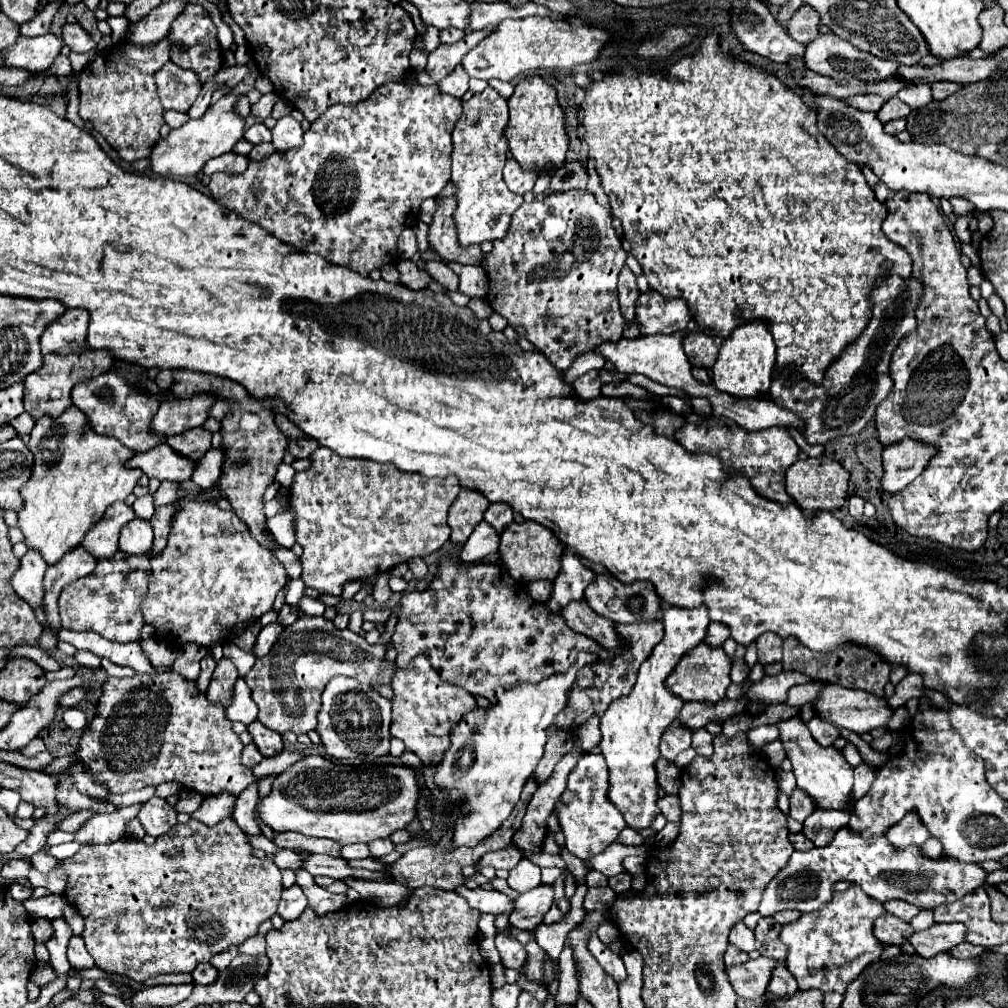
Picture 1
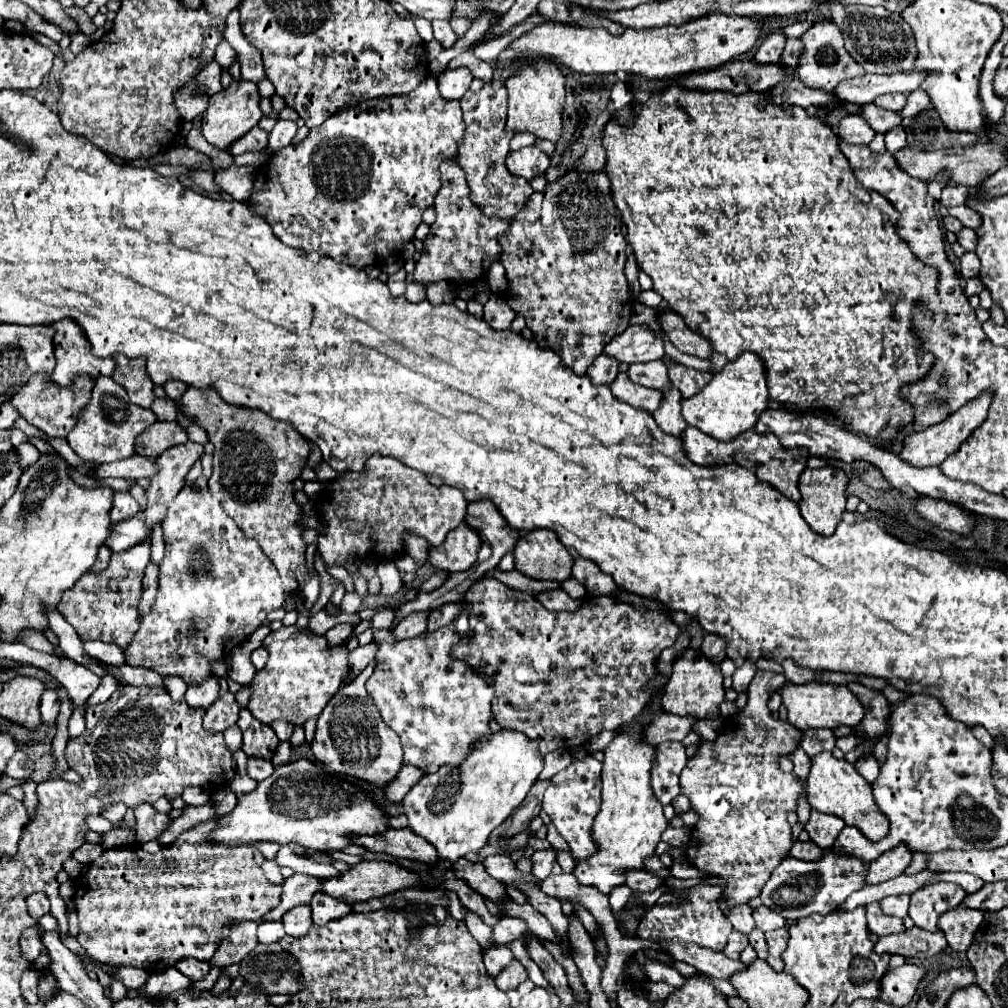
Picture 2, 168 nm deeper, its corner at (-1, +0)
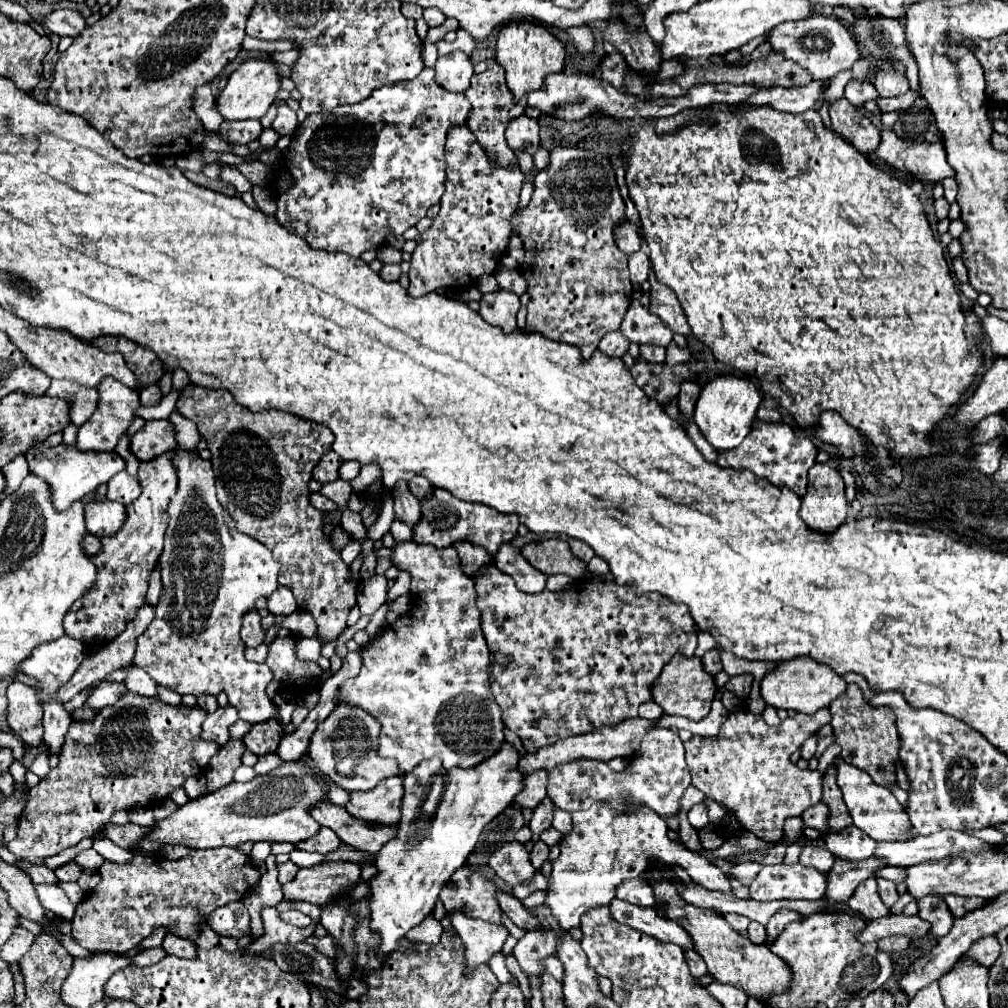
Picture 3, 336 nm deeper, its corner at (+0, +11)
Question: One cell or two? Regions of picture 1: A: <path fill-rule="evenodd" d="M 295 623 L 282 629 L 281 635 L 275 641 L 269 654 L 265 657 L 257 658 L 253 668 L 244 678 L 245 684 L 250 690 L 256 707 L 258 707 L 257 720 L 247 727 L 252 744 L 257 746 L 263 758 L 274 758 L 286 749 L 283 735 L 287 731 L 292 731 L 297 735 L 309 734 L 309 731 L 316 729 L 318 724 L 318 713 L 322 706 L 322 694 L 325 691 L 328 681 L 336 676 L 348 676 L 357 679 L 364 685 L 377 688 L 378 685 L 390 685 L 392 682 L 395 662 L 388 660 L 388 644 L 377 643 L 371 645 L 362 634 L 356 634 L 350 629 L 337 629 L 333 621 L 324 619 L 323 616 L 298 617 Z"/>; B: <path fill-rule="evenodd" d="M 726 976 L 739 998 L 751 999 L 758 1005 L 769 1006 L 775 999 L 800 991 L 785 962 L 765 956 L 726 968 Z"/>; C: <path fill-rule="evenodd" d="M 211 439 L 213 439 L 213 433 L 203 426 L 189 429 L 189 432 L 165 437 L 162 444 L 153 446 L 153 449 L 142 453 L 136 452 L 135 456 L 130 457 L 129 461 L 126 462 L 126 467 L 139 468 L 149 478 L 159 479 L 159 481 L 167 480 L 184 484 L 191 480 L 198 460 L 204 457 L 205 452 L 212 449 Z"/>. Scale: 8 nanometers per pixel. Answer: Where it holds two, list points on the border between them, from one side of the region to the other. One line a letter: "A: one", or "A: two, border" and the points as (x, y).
A: two, border (257, 720), (266, 727), (281, 734)
B: two, border (778, 961), (769, 976), (764, 996), (765, 1002)
C: two, border (164, 439), (170, 447), (174, 448), (181, 455), (187, 455), (197, 460)

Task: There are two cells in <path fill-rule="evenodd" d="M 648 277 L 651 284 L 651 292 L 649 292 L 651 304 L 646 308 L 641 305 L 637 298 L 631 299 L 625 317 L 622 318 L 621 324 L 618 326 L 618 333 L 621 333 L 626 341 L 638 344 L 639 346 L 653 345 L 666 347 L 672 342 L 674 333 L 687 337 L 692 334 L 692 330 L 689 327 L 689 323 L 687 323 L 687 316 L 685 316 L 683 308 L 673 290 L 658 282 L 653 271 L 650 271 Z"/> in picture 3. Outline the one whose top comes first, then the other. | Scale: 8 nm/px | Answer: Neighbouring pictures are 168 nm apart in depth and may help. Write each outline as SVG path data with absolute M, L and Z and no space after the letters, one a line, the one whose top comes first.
M650 271L648 277L651 284L649 312L661 318L661 321L665 322L673 333L685 337L691 335L692 330L687 323L687 316L685 316L676 294L669 287L658 282L653 271Z
M637 298L631 299L625 317L618 326L618 333L621 333L626 341L639 346L662 347L672 342L674 334L661 318L651 314Z

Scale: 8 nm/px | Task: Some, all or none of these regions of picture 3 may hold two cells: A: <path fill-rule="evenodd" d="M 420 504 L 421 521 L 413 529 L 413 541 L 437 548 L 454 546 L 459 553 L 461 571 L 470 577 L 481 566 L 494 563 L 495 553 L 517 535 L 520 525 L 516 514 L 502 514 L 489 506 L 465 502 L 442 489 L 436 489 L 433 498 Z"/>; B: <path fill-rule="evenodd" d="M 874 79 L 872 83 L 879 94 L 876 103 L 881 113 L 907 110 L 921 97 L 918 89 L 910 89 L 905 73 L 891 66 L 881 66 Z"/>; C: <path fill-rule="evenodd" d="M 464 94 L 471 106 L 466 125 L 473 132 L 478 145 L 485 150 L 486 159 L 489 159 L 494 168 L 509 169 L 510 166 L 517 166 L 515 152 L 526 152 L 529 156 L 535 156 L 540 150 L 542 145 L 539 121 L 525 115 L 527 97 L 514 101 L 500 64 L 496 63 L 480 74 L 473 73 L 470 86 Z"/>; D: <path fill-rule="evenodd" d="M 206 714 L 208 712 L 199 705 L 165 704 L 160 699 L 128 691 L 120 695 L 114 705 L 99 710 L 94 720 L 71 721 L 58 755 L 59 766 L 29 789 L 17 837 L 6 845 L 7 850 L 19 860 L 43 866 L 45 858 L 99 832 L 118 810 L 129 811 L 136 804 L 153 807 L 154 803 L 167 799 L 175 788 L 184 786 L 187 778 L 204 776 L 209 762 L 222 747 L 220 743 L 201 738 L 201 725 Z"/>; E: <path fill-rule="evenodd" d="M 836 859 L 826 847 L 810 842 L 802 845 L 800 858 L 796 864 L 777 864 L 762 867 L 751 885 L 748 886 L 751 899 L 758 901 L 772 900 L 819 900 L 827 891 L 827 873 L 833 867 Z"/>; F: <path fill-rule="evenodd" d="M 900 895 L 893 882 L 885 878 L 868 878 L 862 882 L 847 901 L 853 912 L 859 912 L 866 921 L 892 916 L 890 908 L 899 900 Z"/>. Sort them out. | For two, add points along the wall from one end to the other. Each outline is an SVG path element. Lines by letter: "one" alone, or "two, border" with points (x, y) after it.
A: two, border (452, 545), (459, 539), (466, 539), (474, 544), (478, 544), (493, 557)
B: two, border (910, 89), (895, 96), (879, 97)
C: two, border (524, 113), (515, 117), (508, 124), (504, 132), (506, 144), (514, 152)
D: one
E: two, border (798, 861), (803, 865), (812, 866), (826, 873)
F: two, border (876, 879), (877, 894), (889, 908)

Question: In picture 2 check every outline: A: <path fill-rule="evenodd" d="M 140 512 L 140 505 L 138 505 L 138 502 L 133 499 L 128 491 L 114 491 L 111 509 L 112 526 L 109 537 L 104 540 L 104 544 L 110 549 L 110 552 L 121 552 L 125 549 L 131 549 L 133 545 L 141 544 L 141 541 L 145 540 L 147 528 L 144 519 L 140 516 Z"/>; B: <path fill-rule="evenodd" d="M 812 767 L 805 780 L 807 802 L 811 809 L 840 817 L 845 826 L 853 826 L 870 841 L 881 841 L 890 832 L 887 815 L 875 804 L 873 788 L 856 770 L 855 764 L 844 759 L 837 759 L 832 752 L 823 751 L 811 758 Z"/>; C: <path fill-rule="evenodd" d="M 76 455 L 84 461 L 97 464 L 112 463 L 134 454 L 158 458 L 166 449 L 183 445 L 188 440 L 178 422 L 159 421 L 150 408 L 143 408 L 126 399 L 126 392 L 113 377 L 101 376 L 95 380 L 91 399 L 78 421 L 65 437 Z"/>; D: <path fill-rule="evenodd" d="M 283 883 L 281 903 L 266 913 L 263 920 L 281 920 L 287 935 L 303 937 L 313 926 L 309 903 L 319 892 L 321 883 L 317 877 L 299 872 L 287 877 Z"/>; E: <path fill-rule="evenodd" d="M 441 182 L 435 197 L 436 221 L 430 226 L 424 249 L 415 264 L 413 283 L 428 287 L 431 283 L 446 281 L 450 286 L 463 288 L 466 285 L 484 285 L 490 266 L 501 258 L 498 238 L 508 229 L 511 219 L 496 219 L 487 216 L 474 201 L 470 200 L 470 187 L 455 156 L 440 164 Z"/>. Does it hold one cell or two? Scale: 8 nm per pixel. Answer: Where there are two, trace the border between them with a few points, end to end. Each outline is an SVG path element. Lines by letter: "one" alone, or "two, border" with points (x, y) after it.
A: two, border (139, 515), (122, 519), (112, 525)
B: one
C: two, border (156, 420), (134, 441), (135, 453)
D: two, border (308, 904), (300, 904), (290, 908), (281, 919)
E: one

